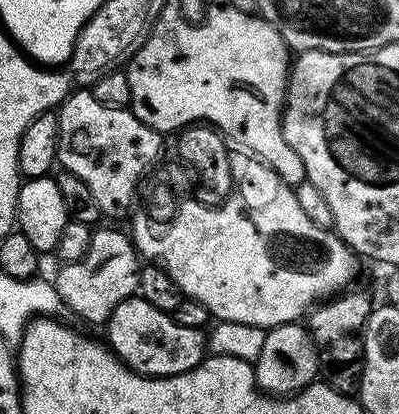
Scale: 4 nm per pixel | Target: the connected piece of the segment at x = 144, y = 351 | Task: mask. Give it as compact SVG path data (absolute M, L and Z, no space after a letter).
M136 295L128 297L110 315L108 348L112 349L129 369L134 369L145 377L174 377L193 369L207 356L207 337L202 330L195 327L183 327L173 314L151 307L147 299Z

